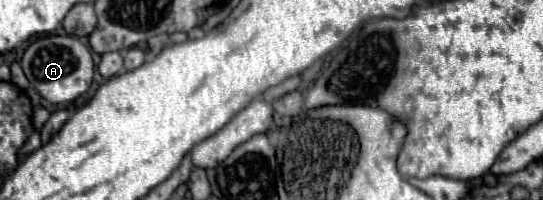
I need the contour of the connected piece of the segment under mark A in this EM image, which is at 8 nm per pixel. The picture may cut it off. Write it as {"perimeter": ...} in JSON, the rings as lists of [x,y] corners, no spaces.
{"perimeter":[[[44,36],[34,40],[26,48],[20,66],[28,82],[40,92],[42,98],[46,98],[52,104],[70,102],[80,94],[84,94],[90,88],[94,74],[94,62],[90,50],[74,36]]]}

